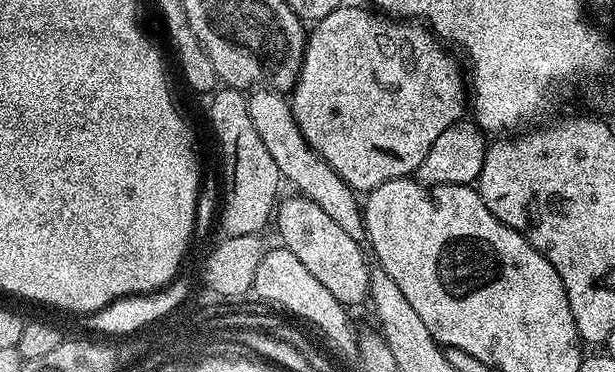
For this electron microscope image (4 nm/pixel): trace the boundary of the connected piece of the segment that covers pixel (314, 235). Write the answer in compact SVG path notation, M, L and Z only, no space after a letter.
M292 193L289 199L281 198L274 212L274 227L275 223L280 230L279 242L294 253L294 257L298 257L298 261L302 261L302 265L306 265L306 269L310 269L310 273L314 273L314 277L318 277L322 286L330 289L340 303L353 305L368 299L371 270L365 248L356 243L354 237L350 237L346 229L341 229L325 211L318 209L312 199L299 193Z

